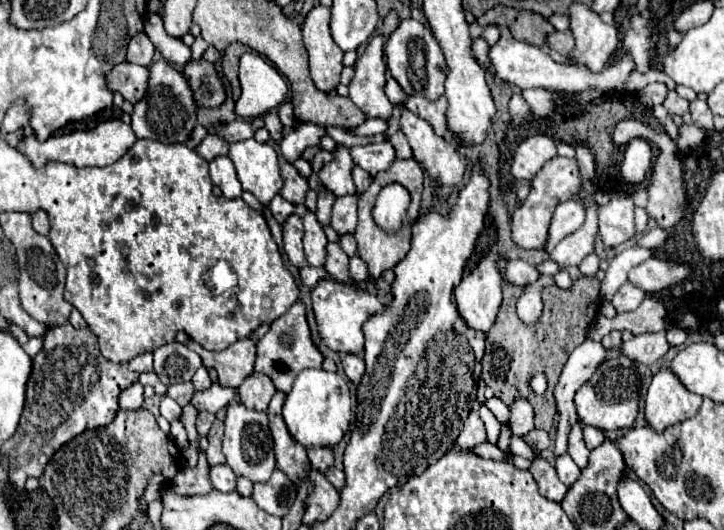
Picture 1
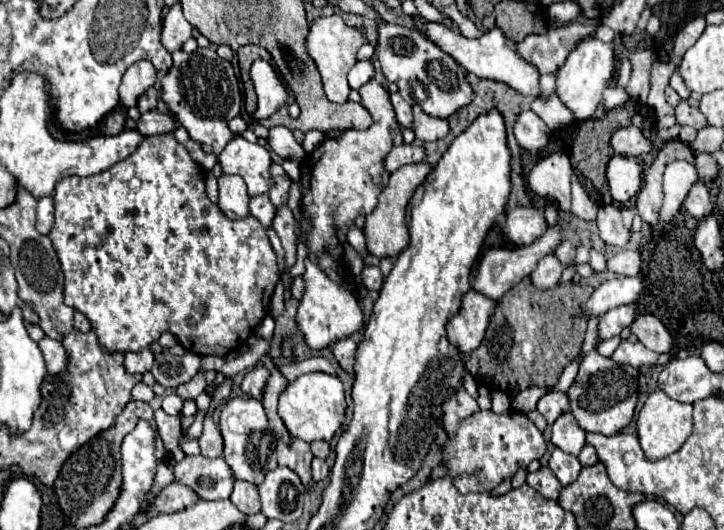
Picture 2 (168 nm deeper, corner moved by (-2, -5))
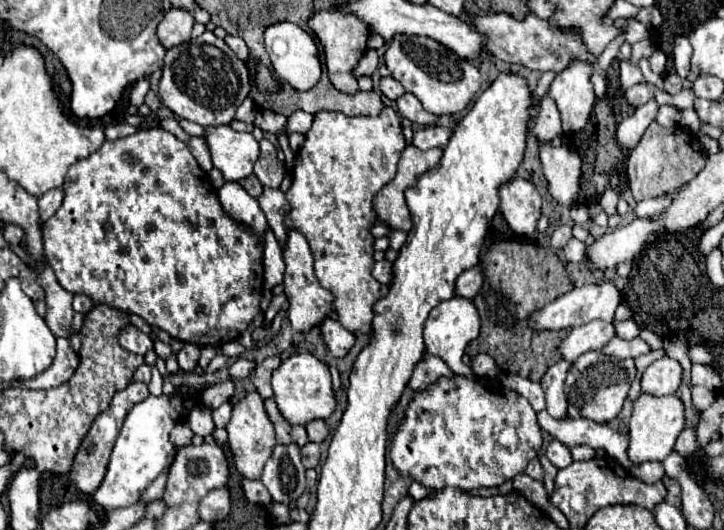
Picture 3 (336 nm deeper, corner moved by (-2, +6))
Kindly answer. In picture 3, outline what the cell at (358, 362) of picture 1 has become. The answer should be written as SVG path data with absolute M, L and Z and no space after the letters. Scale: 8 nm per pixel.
M326 318L320 326L322 336L326 346L330 348L332 356L342 358L350 352L350 348L354 346L354 334L350 330L346 330L336 318Z

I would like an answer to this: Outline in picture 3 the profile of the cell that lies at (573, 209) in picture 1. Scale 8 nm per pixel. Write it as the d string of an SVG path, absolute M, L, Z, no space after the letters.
M474 266L472 270L466 270L456 280L456 294L464 298L474 298L478 294L478 288L482 288L482 268Z

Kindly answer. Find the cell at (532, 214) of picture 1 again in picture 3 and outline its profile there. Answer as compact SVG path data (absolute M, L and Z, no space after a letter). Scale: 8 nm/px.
M512 178L502 184L500 190L500 212L504 214L512 232L532 238L540 218L542 198L532 182L524 178Z

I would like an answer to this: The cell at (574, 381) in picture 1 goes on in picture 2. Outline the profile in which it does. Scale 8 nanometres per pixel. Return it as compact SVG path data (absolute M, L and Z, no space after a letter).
M546 393L544 397L540 397L536 411L542 413L546 417L548 423L554 423L554 419L558 419L558 415L562 415L562 411L568 411L568 399L566 393Z

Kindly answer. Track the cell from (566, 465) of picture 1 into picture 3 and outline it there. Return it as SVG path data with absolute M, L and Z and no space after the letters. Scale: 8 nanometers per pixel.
M552 440L552 444L546 448L546 456L548 456L548 460L556 466L556 468L566 468L566 466L570 466L574 460L572 460L572 454L570 454L570 448L568 446L564 446L562 442L558 442L558 440Z

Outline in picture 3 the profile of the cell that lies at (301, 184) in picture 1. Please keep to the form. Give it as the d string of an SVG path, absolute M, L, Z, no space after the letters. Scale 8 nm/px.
M262 140L260 150L262 152L254 164L254 174L266 188L280 188L286 170L284 170L284 164L278 160L276 148L268 140Z

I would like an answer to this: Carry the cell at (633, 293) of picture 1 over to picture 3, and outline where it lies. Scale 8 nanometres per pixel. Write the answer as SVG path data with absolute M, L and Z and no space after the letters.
M592 320L588 324L576 326L562 342L560 352L564 354L566 360L574 362L588 350L602 350L614 334L616 334L614 322L606 324L604 320Z

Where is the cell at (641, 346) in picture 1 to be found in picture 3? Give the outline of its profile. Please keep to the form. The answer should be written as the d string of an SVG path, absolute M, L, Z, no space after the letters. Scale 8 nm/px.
M614 336L604 348L602 348L604 354L608 356L614 356L614 358L636 358L640 354L646 354L650 352L650 346L642 340L642 338L632 338L632 340L624 340L624 338L618 338Z

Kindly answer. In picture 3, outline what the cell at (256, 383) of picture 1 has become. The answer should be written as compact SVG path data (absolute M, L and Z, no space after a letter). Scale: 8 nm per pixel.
M238 358L232 366L230 366L230 378L248 378L250 372L256 368L256 364L252 360L246 360L246 358Z

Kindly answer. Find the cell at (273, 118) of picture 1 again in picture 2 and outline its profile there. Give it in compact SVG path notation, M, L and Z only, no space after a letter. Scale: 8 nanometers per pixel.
M272 127L270 129L270 135L268 135L268 145L282 159L302 161L304 155L306 155L306 151L302 149L302 145L294 139L292 131L286 129L286 127Z

